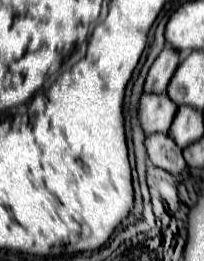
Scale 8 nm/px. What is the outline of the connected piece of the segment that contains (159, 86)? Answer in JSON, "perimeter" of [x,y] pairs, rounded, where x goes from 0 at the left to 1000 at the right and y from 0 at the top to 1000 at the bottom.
{"perimeter":[[[814,176],[784,199],[784,215],[765,222],[765,238],[745,245],[745,261],[725,276],[725,299],[716,299],[706,345],[755,352],[755,360],[804,360],[873,245],[882,245],[882,199],[843,176]]]}

